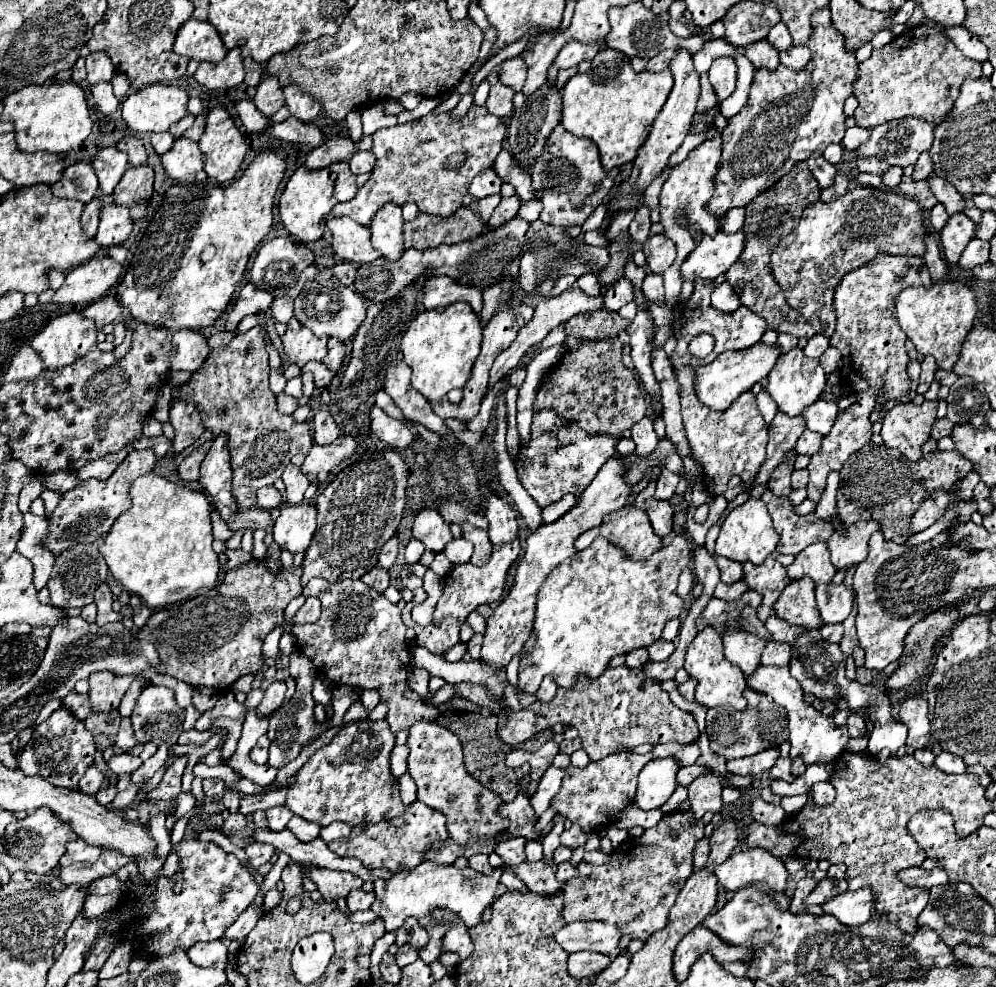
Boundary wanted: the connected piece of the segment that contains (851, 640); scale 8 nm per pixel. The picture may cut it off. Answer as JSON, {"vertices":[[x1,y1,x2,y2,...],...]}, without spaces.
{"vertices":[[854,601,851,615,849,615,849,617,843,621,843,627,845,627,845,635,843,635,841,643,839,643,839,647,841,647,841,653,843,653,843,657,845,657,845,659,853,657,853,651,855,651,855,647,859,645,859,641,857,641,857,635,855,635,856,616,857,603]]}

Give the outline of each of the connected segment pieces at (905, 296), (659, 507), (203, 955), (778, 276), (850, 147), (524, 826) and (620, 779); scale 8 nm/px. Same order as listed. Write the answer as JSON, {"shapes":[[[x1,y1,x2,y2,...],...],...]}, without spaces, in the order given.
{"shapes":[[[933,283,929,289,905,289,897,299,897,319,907,337,915,343,921,355,933,355,937,359,937,367,943,371,953,371,955,363,961,355,961,345,965,343,967,333,973,327,973,319,977,313,975,293,963,283]],[[655,497,645,499,645,511,649,515,649,521,659,537,665,537,671,533,673,527,673,509,669,501,661,501]],[[223,941,197,943,193,945,193,949,187,951,187,955,199,967,215,967,215,969,227,967,227,947]],[[855,187,849,189,843,197,833,199,831,203,817,201,803,211,797,227,771,253,771,273,783,289,787,303,797,309,807,323,813,325,815,333,831,337,837,325,837,317,833,313,833,289,837,289,837,281,841,281,841,277,849,273,849,269,859,269,861,265,869,263,877,253,923,257,927,233,929,229,925,227,923,209,917,201,899,195,895,189]],[[849,127,841,145,847,149,847,151,855,151,857,145,863,145,863,141,869,141,869,131,863,129,863,127]],[[519,793,511,803,501,807,499,811,505,819,511,821,509,829,503,831,501,835,505,835,505,837,521,837,523,835,533,841,539,841,543,837,541,831,535,831,537,817,535,817,535,811,533,811,525,793]],[[667,743,667,745,657,745,651,753,645,753,645,755,623,751,623,753,609,755,605,759,593,761,583,769,571,765,563,777,559,795,551,801,551,807,555,807,557,813,567,817,571,823,577,823,585,833,597,833,599,829,609,827,615,821,617,813,623,811,633,801,635,789,637,789,637,775,643,769,643,765,653,759,661,759,669,755,683,755,683,767,687,767,699,759,701,749,697,743,683,745,683,747,677,743]]]}

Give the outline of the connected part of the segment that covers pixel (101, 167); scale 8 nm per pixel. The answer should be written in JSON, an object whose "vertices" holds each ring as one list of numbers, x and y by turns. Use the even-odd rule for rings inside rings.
{"vertices":[[105,147,93,157,93,169,95,169,95,175,99,177,101,193,111,195,115,185,127,171,127,157,115,147]]}

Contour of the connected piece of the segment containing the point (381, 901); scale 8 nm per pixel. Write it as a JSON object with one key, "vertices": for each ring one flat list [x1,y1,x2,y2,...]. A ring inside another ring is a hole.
{"vertices":[[423,861,421,865,417,865,411,871,395,873,389,879,375,879,373,883,375,883,377,899,371,905,371,911,379,919,385,921,387,931,397,931,407,917,415,917,425,927,430,937,437,931,437,933,441,933,442,938,449,927,438,925,437,921,433,921,431,911,435,911,435,909,453,911,455,915,459,915,463,919,463,923,467,927,473,927,481,921,485,907,489,907,493,903,493,895,499,885,499,877,501,877,501,869,495,869,493,877,485,877,485,875,473,871,471,867,457,869,453,865,437,865,437,863]]}

